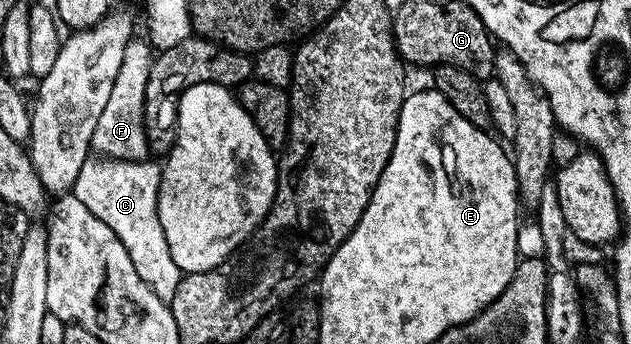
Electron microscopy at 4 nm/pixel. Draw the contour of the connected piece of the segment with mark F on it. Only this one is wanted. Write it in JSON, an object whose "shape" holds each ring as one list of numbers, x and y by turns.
{"shape":[[131,39,124,51,124,63,116,71,116,83,112,83,112,96,100,114,96,131,92,131,91,150,97,156,111,157,113,161,145,161,150,148,144,131,144,95,148,87,148,75,152,64,152,46,149,40]]}

